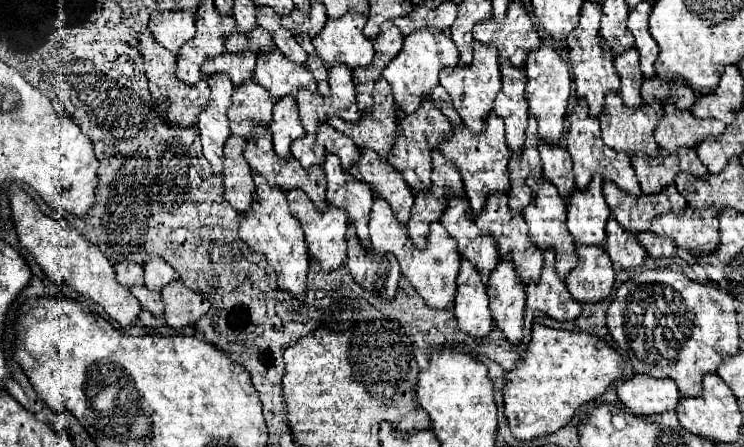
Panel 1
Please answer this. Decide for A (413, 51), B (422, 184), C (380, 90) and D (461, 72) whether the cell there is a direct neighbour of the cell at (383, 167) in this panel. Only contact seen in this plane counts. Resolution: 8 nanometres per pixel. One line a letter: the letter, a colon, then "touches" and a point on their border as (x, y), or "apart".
A: apart
B: touches (402, 177)
C: touches (375, 152)
D: apart

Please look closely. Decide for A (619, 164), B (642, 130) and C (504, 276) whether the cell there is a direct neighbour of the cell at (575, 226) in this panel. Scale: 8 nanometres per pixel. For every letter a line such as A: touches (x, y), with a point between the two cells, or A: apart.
A: touches (591, 181)
B: apart
C: apart

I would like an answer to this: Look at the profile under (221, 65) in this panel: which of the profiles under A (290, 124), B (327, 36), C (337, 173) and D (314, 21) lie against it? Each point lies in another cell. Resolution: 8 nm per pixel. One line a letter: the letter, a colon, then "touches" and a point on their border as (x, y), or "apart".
A: apart
B: apart
C: apart
D: apart

